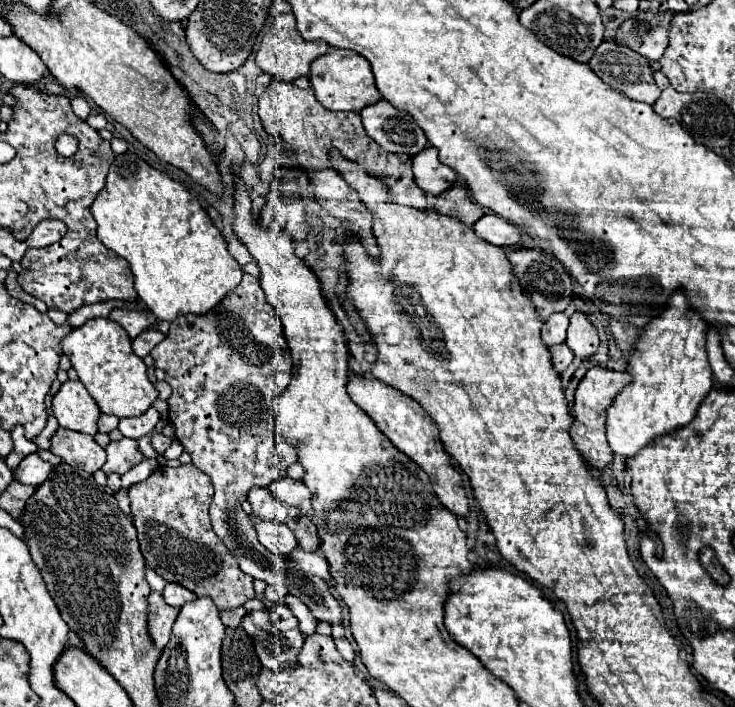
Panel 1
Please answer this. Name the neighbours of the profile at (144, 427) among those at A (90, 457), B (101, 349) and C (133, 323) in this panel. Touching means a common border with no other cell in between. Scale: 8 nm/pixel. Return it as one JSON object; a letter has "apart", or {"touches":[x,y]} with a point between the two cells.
{"A":"apart","B":{"touches":[137,415]},"C":"apart"}

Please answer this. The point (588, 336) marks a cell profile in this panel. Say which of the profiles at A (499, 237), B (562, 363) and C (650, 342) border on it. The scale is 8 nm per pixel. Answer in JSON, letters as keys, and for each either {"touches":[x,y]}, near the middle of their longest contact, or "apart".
{"A":"apart","B":{"touches":[570,349]},"C":"apart"}

